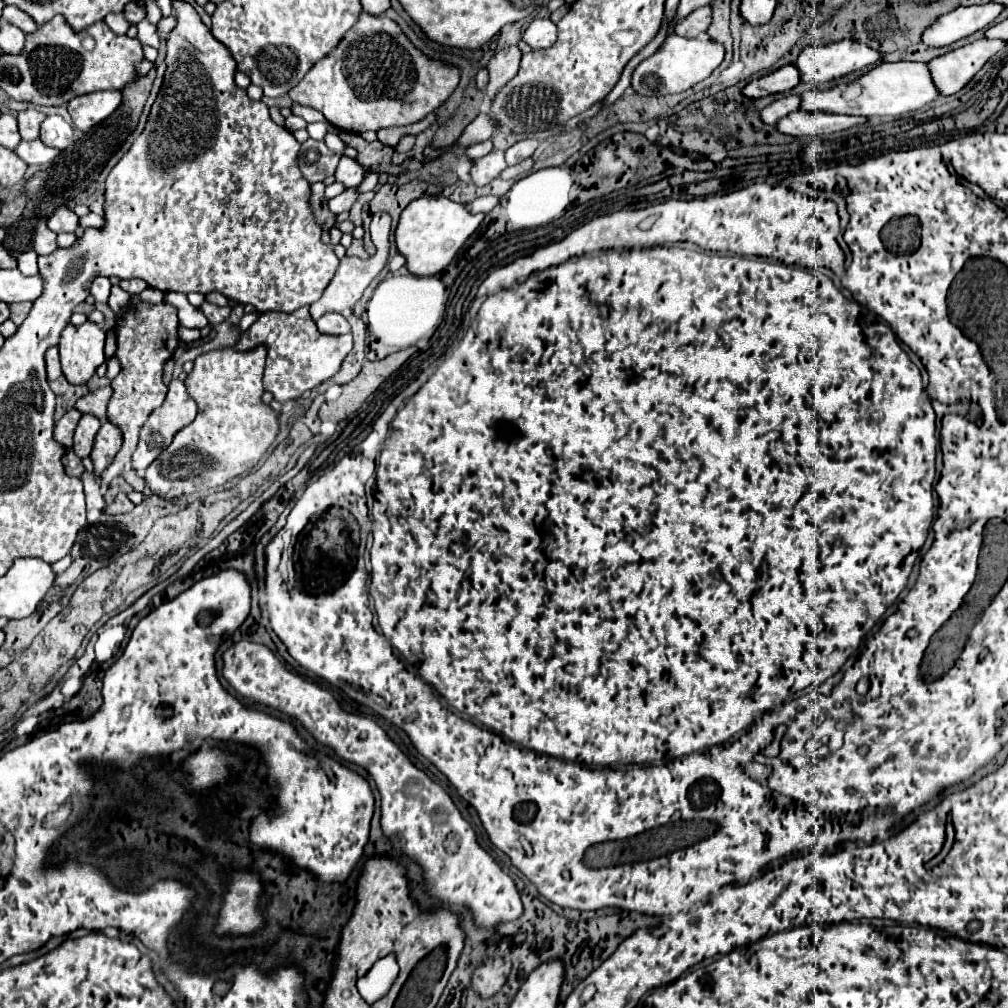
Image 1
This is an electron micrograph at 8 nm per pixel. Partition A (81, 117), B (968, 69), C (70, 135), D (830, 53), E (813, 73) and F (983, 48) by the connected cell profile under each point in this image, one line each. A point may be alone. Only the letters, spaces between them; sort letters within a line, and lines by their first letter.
A
B F
C
D E

